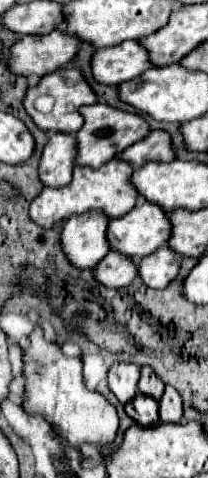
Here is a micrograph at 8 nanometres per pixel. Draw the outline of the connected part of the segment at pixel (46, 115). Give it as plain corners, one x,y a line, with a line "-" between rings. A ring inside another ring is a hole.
67,66
67,68
61,68
61,70
55,70
47,76
41,78
41,82
37,86
31,86
27,96
25,96
25,110
29,112
29,116
33,118
33,122
41,128
41,130
47,130
47,132
69,132
69,134
75,134
81,126
83,126
83,118
81,118
81,112
79,108
83,104
93,104
97,102
97,94
95,90
89,86
89,82
85,80
85,76
81,74
79,68
75,66
-
39,96
51,96
55,100
53,108
49,112
39,112
35,108
35,100

